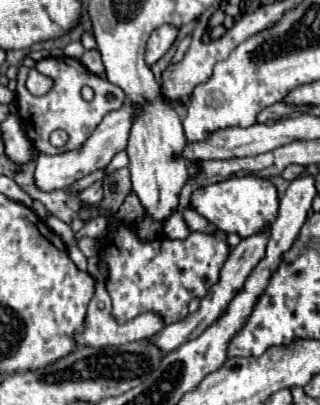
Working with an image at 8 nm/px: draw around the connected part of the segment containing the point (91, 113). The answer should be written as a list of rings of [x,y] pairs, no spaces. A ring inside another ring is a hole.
[[[47,57],[47,59],[41,59],[35,63],[35,69],[47,77],[53,79],[53,87],[51,91],[47,91],[43,97],[35,97],[27,91],[25,87],[25,81],[27,81],[27,73],[29,73],[29,67],[19,67],[19,77],[17,77],[17,105],[19,105],[19,117],[23,121],[23,129],[27,133],[27,137],[31,139],[31,143],[41,151],[41,153],[47,153],[47,155],[53,155],[53,153],[63,153],[63,151],[69,151],[69,149],[75,149],[79,147],[89,135],[91,131],[101,123],[101,119],[105,117],[105,113],[109,111],[115,111],[115,109],[121,109],[123,103],[125,103],[125,93],[111,85],[107,79],[101,79],[97,75],[93,75],[81,61],[77,59],[71,59],[71,57]],[[83,85],[89,85],[95,93],[93,101],[83,101],[81,97],[81,87]],[[107,93],[113,95],[113,99],[107,101]],[[55,129],[63,129],[67,131],[69,135],[69,141],[63,149],[55,149],[51,143],[49,143],[49,135],[55,131]]]

